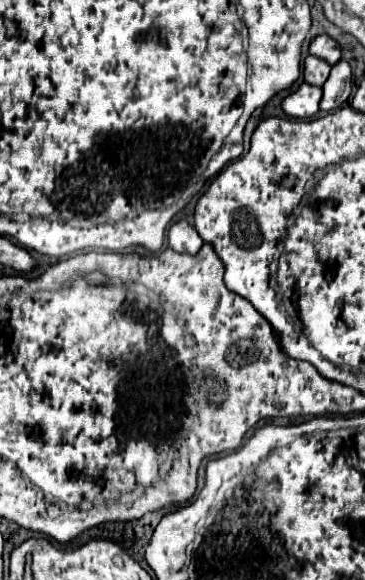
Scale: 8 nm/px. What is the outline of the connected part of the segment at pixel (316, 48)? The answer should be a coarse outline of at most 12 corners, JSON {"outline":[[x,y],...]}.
{"outline":[[329,35],[311,41],[311,55],[329,65],[341,61],[341,49]]}

